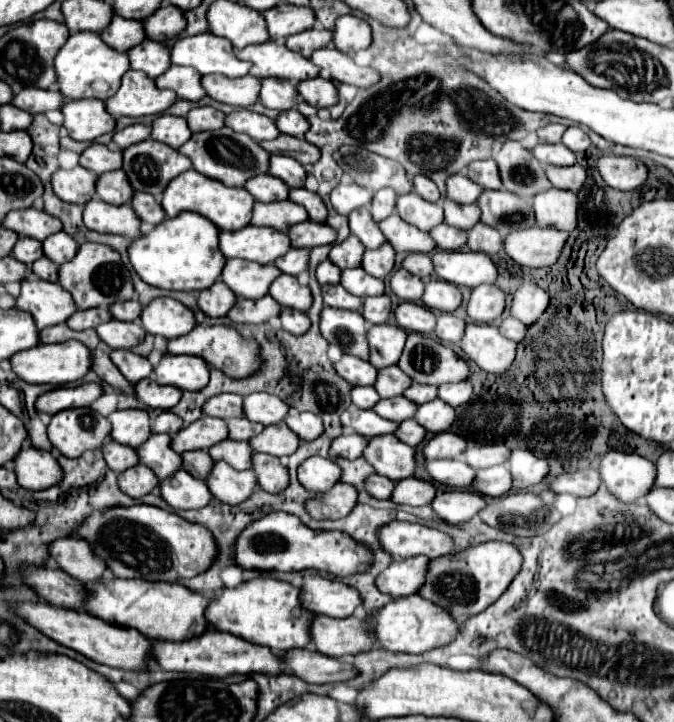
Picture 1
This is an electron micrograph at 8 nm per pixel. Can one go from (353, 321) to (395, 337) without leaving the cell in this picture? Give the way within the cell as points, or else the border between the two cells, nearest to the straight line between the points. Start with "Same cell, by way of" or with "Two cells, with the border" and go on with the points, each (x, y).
Two cells, with the border (369, 361), (370, 346), (367, 340), (367, 334), (370, 325)

